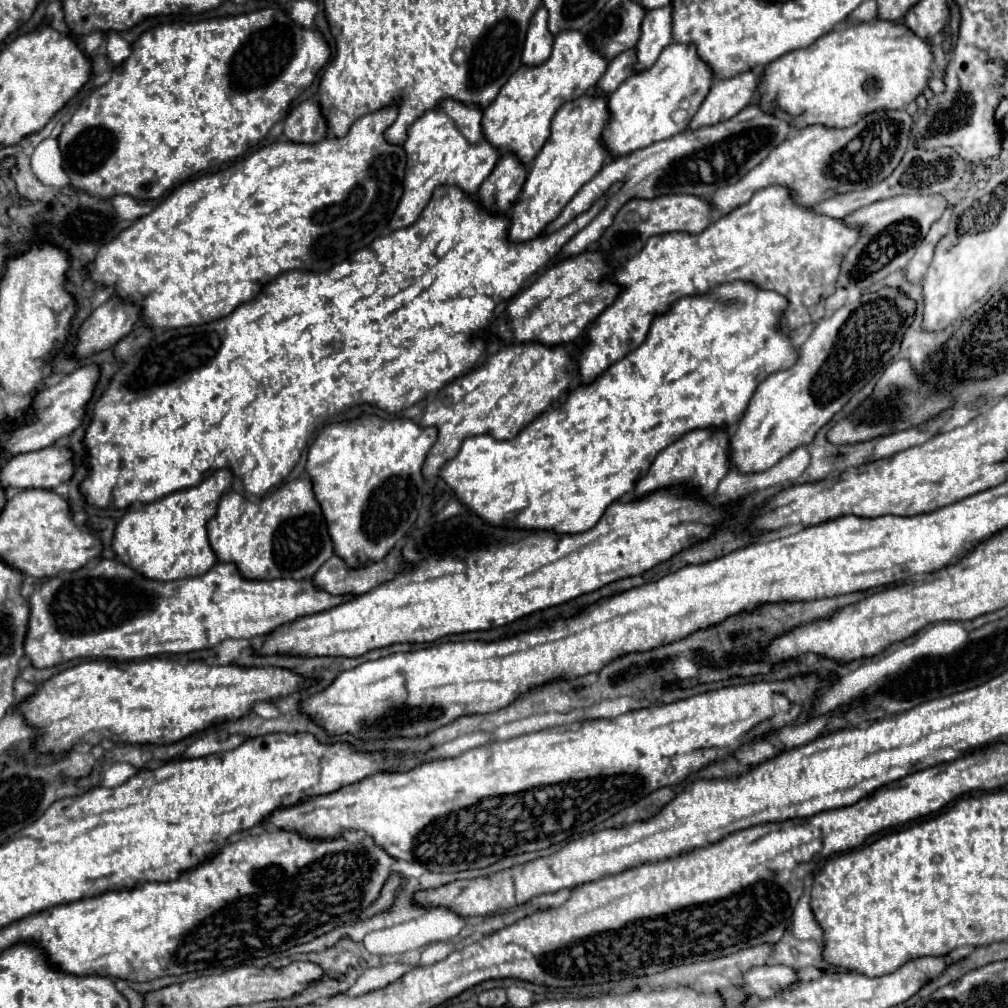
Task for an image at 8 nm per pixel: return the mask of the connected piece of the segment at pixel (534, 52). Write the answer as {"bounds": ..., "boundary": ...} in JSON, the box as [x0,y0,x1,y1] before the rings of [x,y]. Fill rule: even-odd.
{"bounds":[522,6,554,66],"boundary":[[[542,6],[530,20],[522,64],[530,64],[530,66],[542,64],[552,52],[552,42],[554,42],[554,34],[548,30],[548,10]]]}

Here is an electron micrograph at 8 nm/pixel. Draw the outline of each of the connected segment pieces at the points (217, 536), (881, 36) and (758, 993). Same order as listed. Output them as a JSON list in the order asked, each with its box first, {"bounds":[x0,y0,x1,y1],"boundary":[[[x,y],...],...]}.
[{"bounds":[206,476,334,578],"boundary":[[[308,476],[290,480],[270,496],[256,502],[236,490],[228,490],[218,504],[216,516],[206,528],[210,546],[218,560],[236,562],[244,578],[312,578],[318,568],[334,556],[334,544],[328,534],[326,518]]]},{"bounds":[758,18,934,128],"boundary":[[[876,18],[872,22],[862,22],[844,30],[832,30],[826,36],[818,38],[812,46],[792,50],[786,56],[770,62],[762,70],[762,84],[758,92],[762,96],[762,108],[770,108],[772,102],[776,102],[780,110],[796,118],[792,120],[792,124],[796,126],[824,124],[834,128],[846,128],[856,124],[870,112],[896,110],[914,102],[924,92],[924,88],[928,88],[928,82],[932,78],[932,64],[934,52],[928,38],[920,38],[902,22]]]},{"bounds":[742,964,798,998],"boundary":[[[770,964],[770,966],[758,966],[744,974],[742,988],[750,994],[750,998],[774,998],[780,990],[788,990],[790,986],[798,984],[798,972],[794,968],[782,966],[782,964]]]}]

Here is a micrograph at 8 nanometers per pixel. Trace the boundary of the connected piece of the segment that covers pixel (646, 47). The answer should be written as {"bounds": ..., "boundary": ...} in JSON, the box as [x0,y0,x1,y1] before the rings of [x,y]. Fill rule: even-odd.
{"bounds":[636,4,672,70],"boundary":[[[672,4],[646,12],[642,36],[636,44],[636,70],[644,70],[656,62],[660,52],[672,42]]]}

